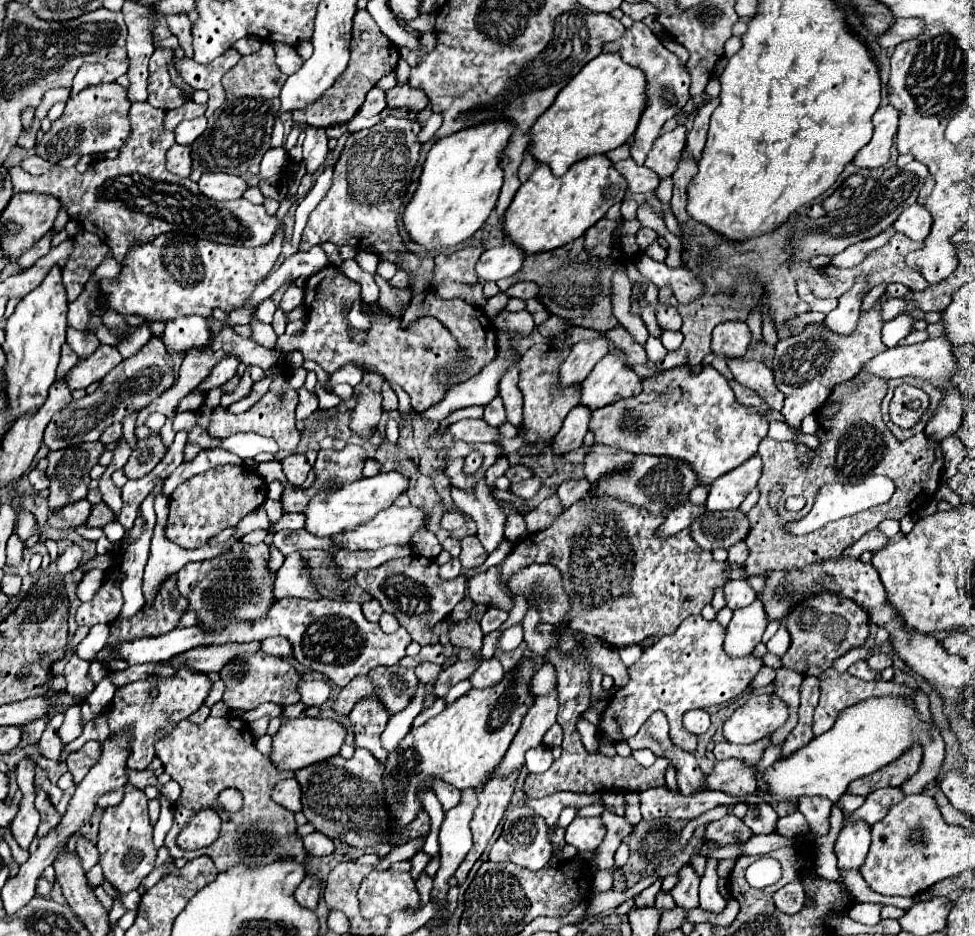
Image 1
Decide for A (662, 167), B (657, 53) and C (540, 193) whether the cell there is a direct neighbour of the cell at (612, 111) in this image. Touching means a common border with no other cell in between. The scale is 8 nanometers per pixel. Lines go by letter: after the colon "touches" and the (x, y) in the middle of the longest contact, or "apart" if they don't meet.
A: apart
B: touches (644, 85)
C: touches (571, 166)

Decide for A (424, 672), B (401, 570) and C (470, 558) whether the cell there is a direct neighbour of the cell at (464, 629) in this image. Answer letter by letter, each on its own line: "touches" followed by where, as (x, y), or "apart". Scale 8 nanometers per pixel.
A: apart
B: touches (435, 626)
C: apart

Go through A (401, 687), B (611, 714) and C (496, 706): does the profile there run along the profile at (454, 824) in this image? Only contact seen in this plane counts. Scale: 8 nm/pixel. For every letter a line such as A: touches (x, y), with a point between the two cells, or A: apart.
A: apart
B: apart
C: touches (470, 788)

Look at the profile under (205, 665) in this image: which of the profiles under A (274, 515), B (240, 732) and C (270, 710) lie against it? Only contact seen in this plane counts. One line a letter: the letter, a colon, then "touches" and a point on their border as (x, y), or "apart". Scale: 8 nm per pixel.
A: apart
B: apart
C: apart

